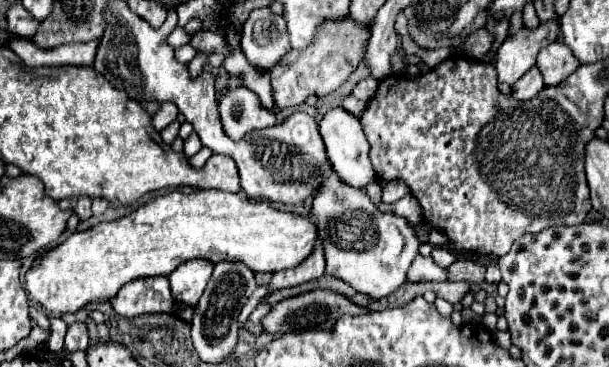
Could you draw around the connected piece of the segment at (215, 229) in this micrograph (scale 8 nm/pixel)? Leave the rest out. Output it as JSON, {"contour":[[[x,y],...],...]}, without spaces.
{"contour":[[[194,190],[190,194],[170,192],[140,206],[126,218],[102,222],[84,232],[74,232],[66,242],[48,250],[42,260],[26,272],[26,292],[30,294],[32,302],[36,302],[48,314],[68,314],[78,312],[94,300],[112,300],[130,280],[146,276],[168,276],[180,264],[192,258],[204,258],[212,264],[224,260],[242,262],[254,272],[278,272],[294,268],[312,252],[314,240],[316,224],[310,216],[280,212],[268,202],[254,202],[222,190]]]}

